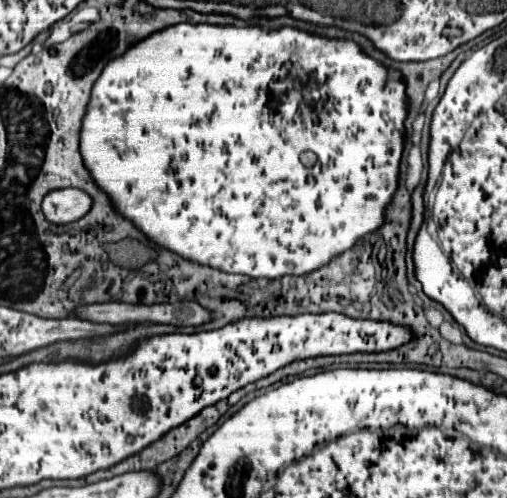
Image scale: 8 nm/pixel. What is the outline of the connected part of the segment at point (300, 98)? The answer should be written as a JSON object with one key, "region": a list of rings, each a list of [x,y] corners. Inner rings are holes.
{"region":[[[177,23],[177,25],[171,25],[163,31],[155,31],[155,35],[149,35],[147,39],[141,39],[137,45],[131,45],[123,55],[117,55],[113,57],[103,73],[99,75],[99,79],[95,81],[93,85],[93,93],[91,93],[91,101],[87,105],[87,117],[83,117],[83,125],[81,125],[81,143],[79,143],[79,151],[83,155],[83,163],[87,167],[87,171],[91,173],[91,179],[95,181],[95,185],[105,193],[109,195],[111,199],[111,207],[115,207],[115,211],[119,211],[119,215],[123,215],[125,219],[129,219],[131,223],[135,223],[135,227],[139,231],[143,231],[143,235],[147,235],[153,243],[157,243],[159,247],[183,257],[183,259],[191,259],[199,265],[207,265],[207,267],[213,267],[213,269],[219,269],[223,273],[239,273],[239,275],[247,275],[251,279],[279,279],[283,275],[307,275],[315,269],[321,269],[325,265],[329,265],[335,257],[343,255],[345,251],[349,251],[351,247],[355,247],[355,243],[359,239],[363,239],[365,235],[369,233],[375,233],[379,227],[383,227],[383,221],[385,221],[385,213],[387,213],[387,207],[391,205],[393,201],[393,193],[397,191],[397,185],[399,185],[399,165],[401,165],[401,157],[403,157],[403,149],[405,149],[405,139],[403,139],[403,133],[405,133],[405,119],[409,115],[409,95],[407,95],[407,83],[403,83],[403,79],[391,79],[389,77],[389,69],[369,57],[359,43],[351,41],[351,39],[339,39],[339,37],[321,37],[321,35],[315,35],[315,33],[309,33],[309,31],[303,31],[303,29],[297,29],[297,27],[281,27],[281,29],[263,29],[261,25],[247,25],[247,27],[235,27],[235,25],[209,25],[209,23]],[[291,73],[293,79],[287,83],[283,81],[283,77]],[[305,151],[313,151],[317,153],[317,161],[313,167],[303,167],[301,163],[301,153]]]}

